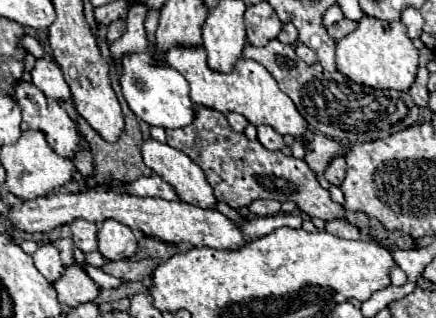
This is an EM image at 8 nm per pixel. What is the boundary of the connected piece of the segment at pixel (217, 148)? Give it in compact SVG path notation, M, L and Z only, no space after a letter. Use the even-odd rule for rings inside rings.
M198 107L196 123L192 127L166 131L168 145L186 153L206 175L206 181L212 185L218 201L224 201L236 211L242 211L256 199L274 199L274 201L294 201L304 213L310 217L320 217L324 221L344 219L354 225L362 235L382 243L386 249L418 249L416 239L406 235L404 231L386 231L376 219L370 219L366 213L348 211L344 205L338 205L330 199L330 193L320 187L316 181L316 173L308 167L306 161L294 159L292 155L284 155L282 151L268 151L258 141L248 141L244 133L234 133L228 127L228 119L224 113Z

